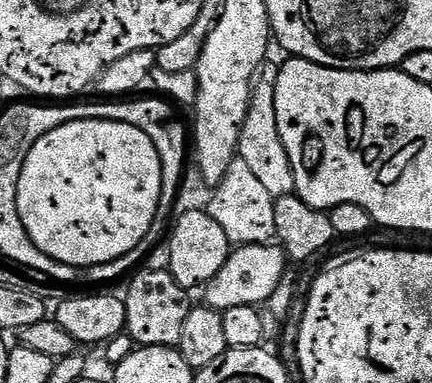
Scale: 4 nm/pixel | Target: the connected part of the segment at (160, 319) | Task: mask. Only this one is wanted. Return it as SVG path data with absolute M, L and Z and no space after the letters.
M166 268L143 269L127 285L127 293L123 297L125 303L126 336L135 342L136 346L152 345L161 347L178 346L181 330L185 327L185 319L189 319L189 311L193 307L188 290L173 279Z

